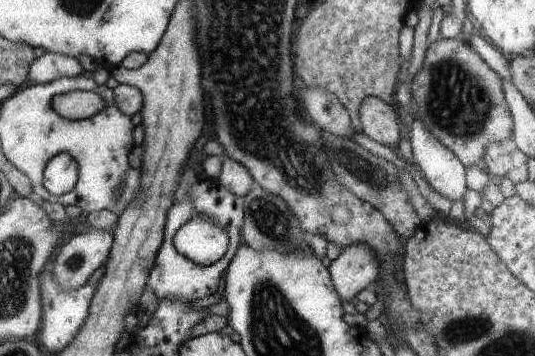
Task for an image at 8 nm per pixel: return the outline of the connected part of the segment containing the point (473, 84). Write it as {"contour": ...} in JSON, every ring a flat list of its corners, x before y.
{"contour":[[441,38,431,43,424,57,422,68,416,71,410,85,412,91,410,113,414,119,425,123,428,131,436,137,436,141,448,147,464,167,479,167,484,159,487,144,513,139,513,119,505,100,502,79,479,53,476,53,466,41,458,38]]}

